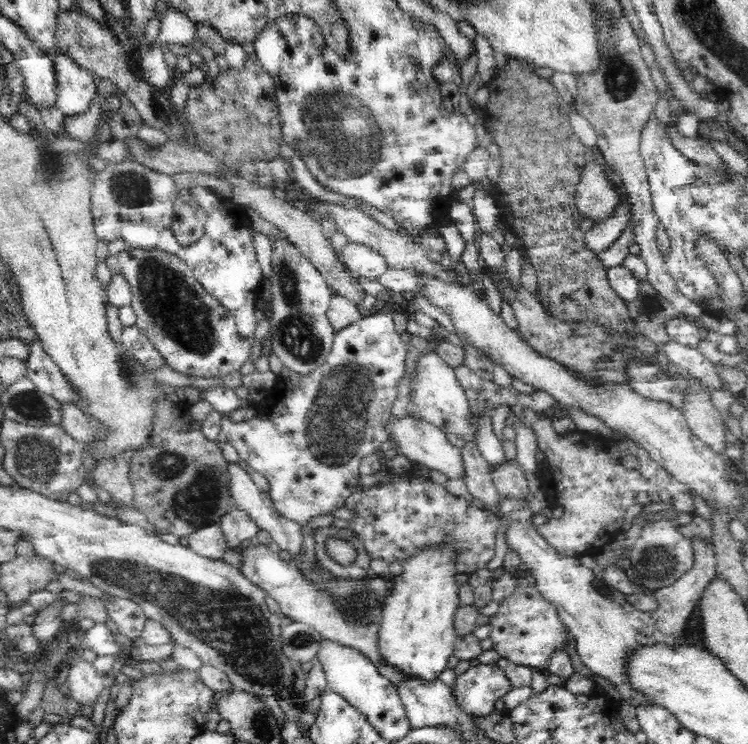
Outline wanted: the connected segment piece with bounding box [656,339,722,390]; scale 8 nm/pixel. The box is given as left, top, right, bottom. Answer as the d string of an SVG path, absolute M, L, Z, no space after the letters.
M669 339L666 344L658 344L657 351L662 350L672 366L686 368L693 378L700 379L711 390L722 389L722 379L716 371L716 365L710 362L697 348L684 346Z

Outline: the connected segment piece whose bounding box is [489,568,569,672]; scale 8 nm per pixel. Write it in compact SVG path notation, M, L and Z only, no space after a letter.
M528 568L521 572L512 594L501 600L496 613L489 616L489 628L493 649L500 657L535 670L547 672L550 656L568 648L569 628L560 620L555 606L537 592Z

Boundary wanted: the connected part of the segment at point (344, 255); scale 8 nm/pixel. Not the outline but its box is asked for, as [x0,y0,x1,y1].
[340,243,388,279]

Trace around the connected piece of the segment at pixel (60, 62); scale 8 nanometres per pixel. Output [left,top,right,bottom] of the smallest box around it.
[54,54,98,115]

